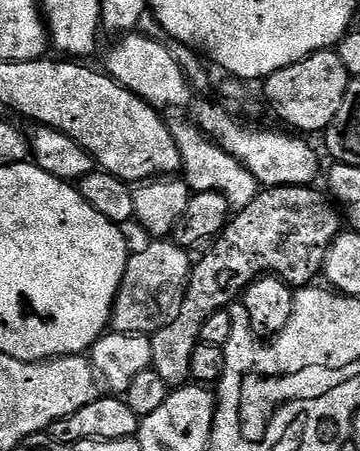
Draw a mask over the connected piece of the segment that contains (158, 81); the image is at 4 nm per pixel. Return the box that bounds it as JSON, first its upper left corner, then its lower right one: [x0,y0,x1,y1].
[105,31,192,107]

